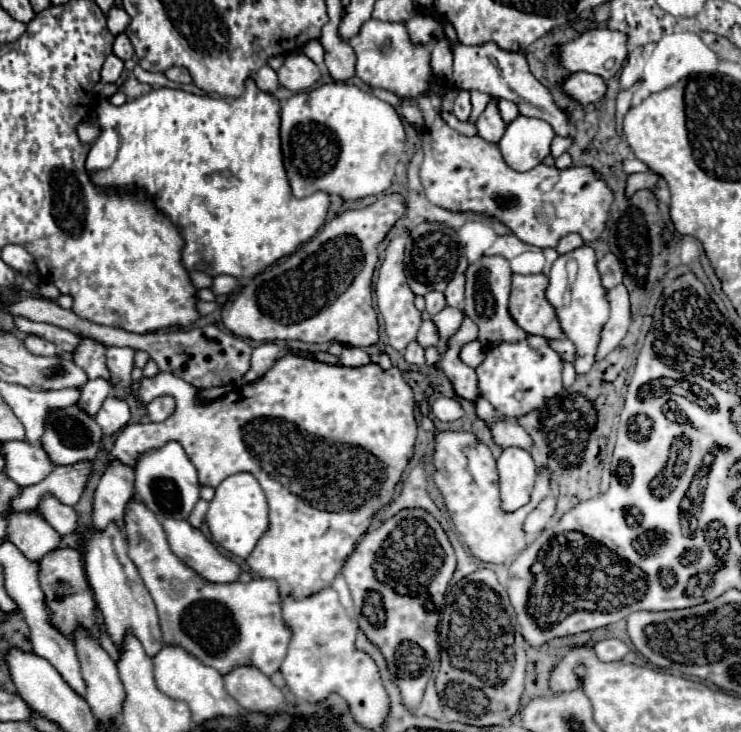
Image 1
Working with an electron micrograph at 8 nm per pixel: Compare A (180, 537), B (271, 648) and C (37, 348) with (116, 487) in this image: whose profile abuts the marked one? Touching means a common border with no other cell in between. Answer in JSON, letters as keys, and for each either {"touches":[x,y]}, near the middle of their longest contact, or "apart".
{"A":"apart","B":{"touches":[124,510]},"C":"apart"}

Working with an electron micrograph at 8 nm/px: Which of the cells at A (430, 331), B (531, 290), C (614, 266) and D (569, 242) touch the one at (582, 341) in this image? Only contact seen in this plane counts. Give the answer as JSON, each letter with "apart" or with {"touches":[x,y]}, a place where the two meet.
{"A":"apart","B":{"touches":[552,306]},"C":{"touches":[600,276]},"D":{"touches":[573,249]}}

